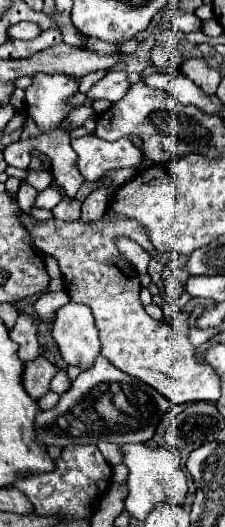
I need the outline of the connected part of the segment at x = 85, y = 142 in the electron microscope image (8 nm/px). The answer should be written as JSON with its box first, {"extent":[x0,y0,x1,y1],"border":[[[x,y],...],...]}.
{"extent":[73,134,141,182],"border":[[[87,134],[73,140],[73,150],[77,152],[77,168],[89,182],[99,180],[107,170],[135,168],[141,162],[141,150],[127,138],[107,142],[95,134]]]}

